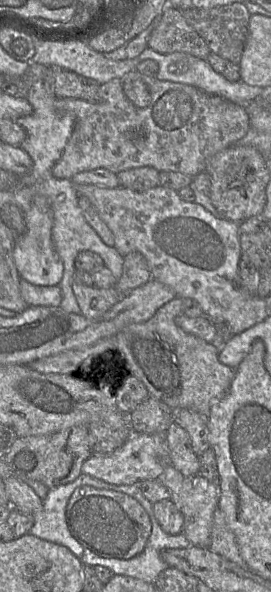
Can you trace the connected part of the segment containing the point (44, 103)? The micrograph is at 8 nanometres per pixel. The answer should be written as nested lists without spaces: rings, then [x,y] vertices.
[[[42,81],[34,82],[26,93],[26,99],[32,106],[32,113],[20,117],[16,122],[25,130],[26,138],[21,148],[31,157],[33,165],[31,171],[20,177],[22,185],[33,185],[39,180],[51,176],[51,169],[60,159],[75,126],[75,116],[56,107],[57,98],[49,93]]]

